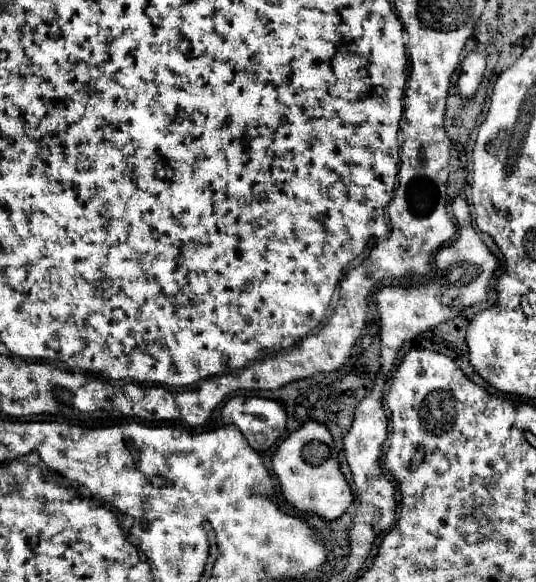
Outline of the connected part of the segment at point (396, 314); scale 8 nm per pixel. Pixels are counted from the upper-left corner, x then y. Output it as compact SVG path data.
M457 194L451 202L451 212L457 220L457 234L459 238L453 240L449 246L441 248L437 252L437 264L443 272L443 284L441 280L419 284L419 286L387 286L381 288L375 294L379 322L381 322L381 370L393 370L397 362L397 352L401 346L413 338L417 338L421 332L427 332L431 328L437 328L439 324L453 320L459 316L465 308L485 302L489 296L489 282L493 280L495 270L499 268L499 260L493 256L493 252L485 246L485 242L479 238L471 224L469 204L463 194Z

